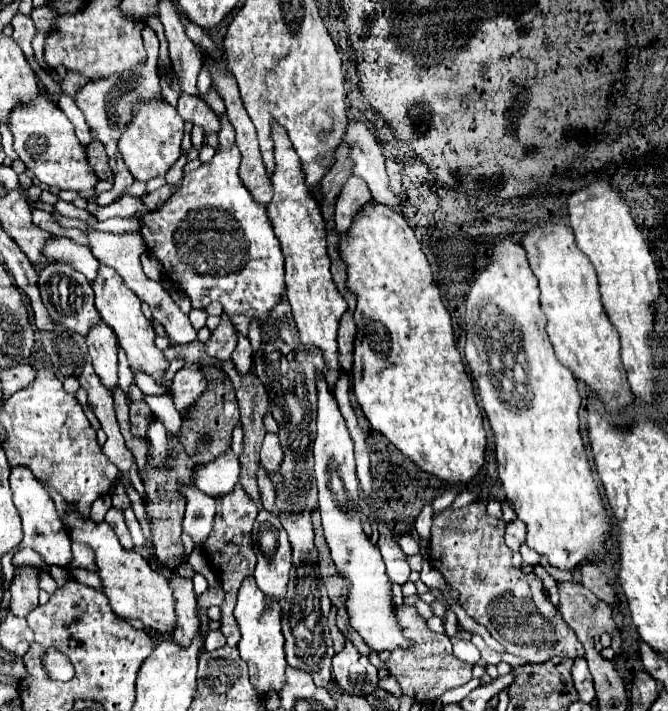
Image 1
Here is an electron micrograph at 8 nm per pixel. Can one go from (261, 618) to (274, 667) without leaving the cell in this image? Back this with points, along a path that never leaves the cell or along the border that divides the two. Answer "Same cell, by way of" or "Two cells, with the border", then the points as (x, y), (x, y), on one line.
Same cell, by way of (276, 642)

